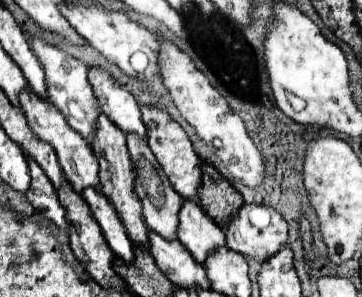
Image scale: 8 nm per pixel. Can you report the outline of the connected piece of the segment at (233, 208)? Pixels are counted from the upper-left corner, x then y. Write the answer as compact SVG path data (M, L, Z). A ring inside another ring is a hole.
M204 161L200 169L202 169L202 185L198 189L200 205L216 223L226 225L232 213L236 213L242 207L244 199L232 187L232 183L224 179L218 173L218 169L214 169L210 163Z

